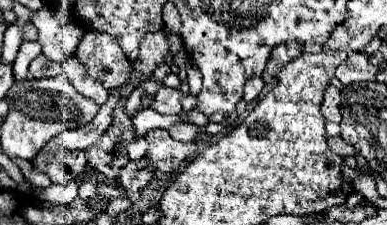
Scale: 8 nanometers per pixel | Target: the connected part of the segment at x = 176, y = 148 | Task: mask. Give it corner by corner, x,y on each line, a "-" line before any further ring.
153,129
145,135
145,139
149,149
143,159
153,167
153,179
157,181
155,189
163,193
163,189
169,185
169,177
195,153
195,145
175,141
165,129

